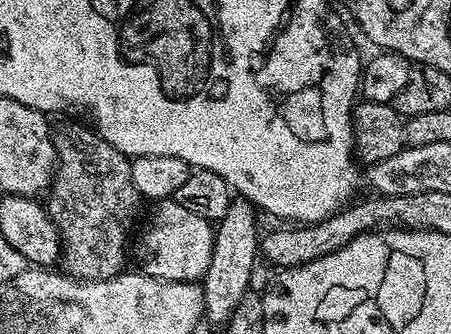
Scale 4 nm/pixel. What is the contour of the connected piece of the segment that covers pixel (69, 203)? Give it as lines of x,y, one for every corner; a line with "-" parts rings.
81,125
52,130
57,160
47,208
61,236
59,261
62,266
65,264
64,272
83,281
106,281
122,272
129,228
143,198
135,191
135,183
131,183
130,158
111,147
92,128

